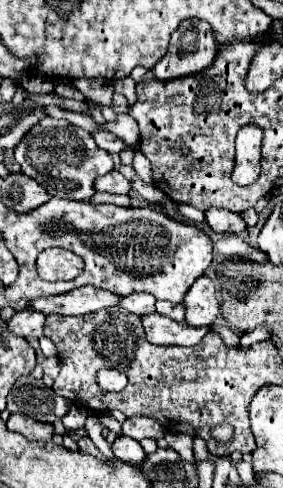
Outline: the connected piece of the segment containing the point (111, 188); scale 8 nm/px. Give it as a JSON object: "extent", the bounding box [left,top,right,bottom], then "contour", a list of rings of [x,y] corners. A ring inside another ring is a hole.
{"extent":[94,176,130,194],"contour":[[[104,176],[104,184],[100,190],[100,178],[94,182],[94,188],[98,192],[110,192],[110,194],[128,194],[130,192],[130,182],[124,176]]]}

